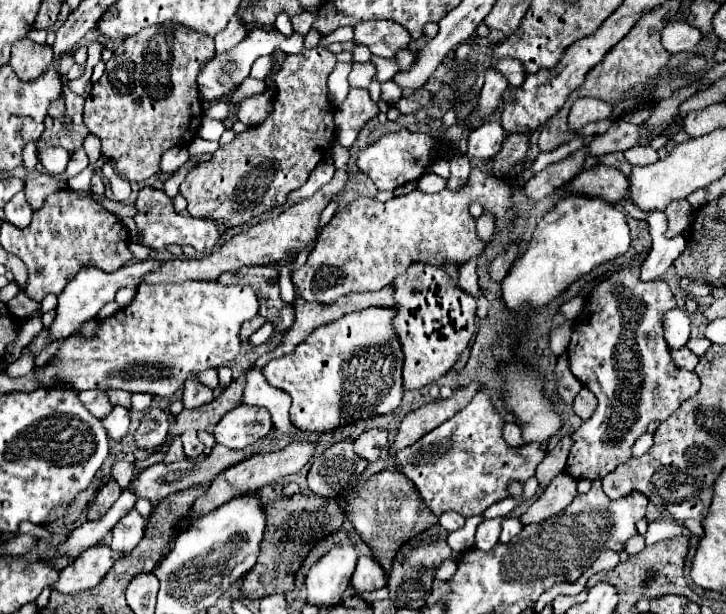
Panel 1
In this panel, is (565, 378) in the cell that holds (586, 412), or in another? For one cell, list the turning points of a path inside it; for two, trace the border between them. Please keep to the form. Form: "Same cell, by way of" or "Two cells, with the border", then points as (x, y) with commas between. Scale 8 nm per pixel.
Two cells, with the border (572, 405), (574, 403), (574, 400), (576, 399), (576, 396), (578, 395), (578, 392), (583, 387)

